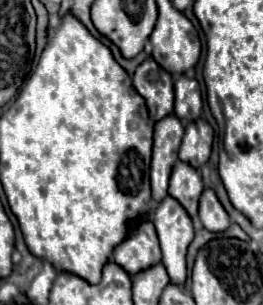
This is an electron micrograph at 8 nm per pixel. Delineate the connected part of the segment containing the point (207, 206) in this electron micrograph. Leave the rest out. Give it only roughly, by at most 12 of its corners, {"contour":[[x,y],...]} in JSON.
{"contour":[[212,188],[200,194],[198,218],[210,232],[222,232],[230,218]]}

